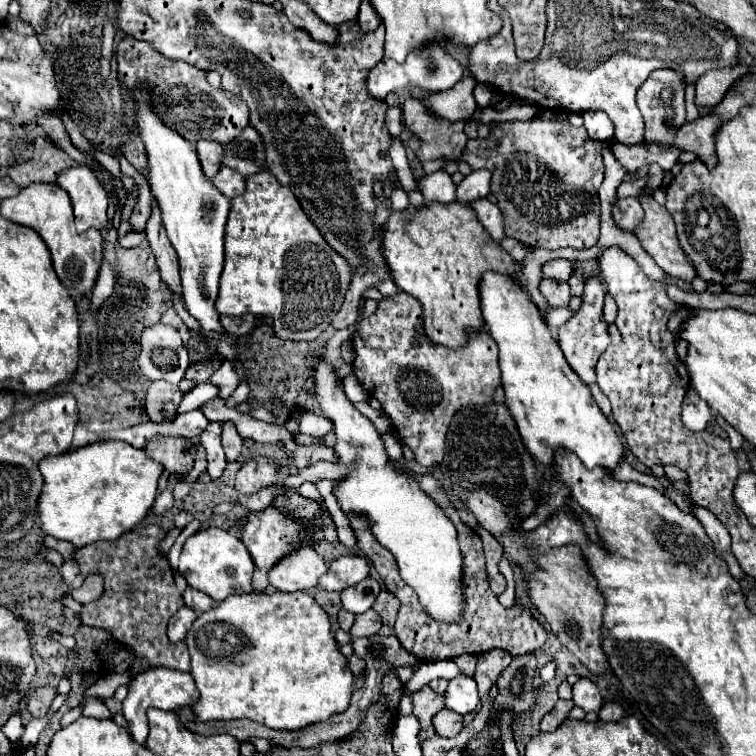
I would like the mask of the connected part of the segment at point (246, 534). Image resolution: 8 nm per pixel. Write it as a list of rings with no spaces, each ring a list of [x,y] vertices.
[[[266,507],[262,511],[252,511],[248,513],[244,519],[238,521],[238,529],[240,529],[240,539],[246,545],[246,549],[250,551],[256,571],[254,571],[254,585],[256,591],[262,591],[268,587],[268,571],[286,555],[290,555],[292,551],[298,549],[298,541],[302,537],[310,537],[310,529],[308,529],[308,521],[302,521],[298,517],[294,517],[292,513],[284,513],[276,507]]]

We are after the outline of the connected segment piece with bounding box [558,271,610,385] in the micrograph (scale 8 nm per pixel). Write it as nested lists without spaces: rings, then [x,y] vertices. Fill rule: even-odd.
[[[594,271],[588,279],[584,279],[584,291],[580,295],[582,307],[558,329],[558,341],[564,351],[564,357],[568,359],[570,367],[578,373],[578,377],[586,385],[596,385],[596,361],[604,353],[604,349],[610,345],[608,325],[602,319],[602,307],[604,307],[604,283],[600,277],[600,271]]]

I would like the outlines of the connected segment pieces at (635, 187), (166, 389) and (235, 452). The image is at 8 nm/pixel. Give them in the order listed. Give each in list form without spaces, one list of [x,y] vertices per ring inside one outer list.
[[[648,176],[640,178],[636,181],[622,181],[620,183],[620,187],[618,187],[618,191],[616,191],[616,195],[622,199],[622,197],[638,197],[640,195],[640,191],[644,189],[644,185],[648,183]]]
[[[156,381],[148,389],[148,397],[144,401],[144,409],[150,421],[174,419],[174,411],[182,401],[182,391],[176,385],[168,385],[166,381]]]
[[[230,421],[222,423],[222,445],[224,445],[228,461],[234,461],[242,451],[242,437],[238,435],[234,423]]]

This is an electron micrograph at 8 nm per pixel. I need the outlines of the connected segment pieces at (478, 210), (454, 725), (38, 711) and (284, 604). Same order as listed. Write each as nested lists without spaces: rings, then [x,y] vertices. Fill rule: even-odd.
[[[478,199],[476,203],[470,203],[470,207],[474,209],[478,221],[492,235],[492,239],[498,243],[504,237],[504,223],[502,223],[500,209],[496,205],[492,205],[488,199]]]
[[[442,709],[434,717],[434,729],[440,737],[456,737],[462,731],[462,715],[452,709]]]
[[[40,687],[30,699],[28,699],[28,711],[32,713],[32,717],[42,717],[46,715],[46,711],[50,709],[52,699],[58,695],[56,689],[52,687]]]
[[[304,591],[232,595],[194,621],[186,645],[192,657],[192,677],[200,691],[200,701],[192,709],[200,721],[246,717],[270,729],[296,731],[326,721],[350,705],[354,675],[348,669],[348,659],[340,653],[330,631],[328,613]]]

